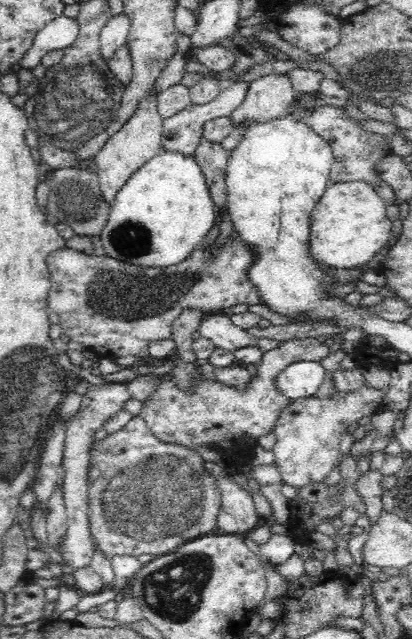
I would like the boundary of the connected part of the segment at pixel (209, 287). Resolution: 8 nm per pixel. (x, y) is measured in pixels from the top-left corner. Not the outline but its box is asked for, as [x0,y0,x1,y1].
[47,238,263,361]

